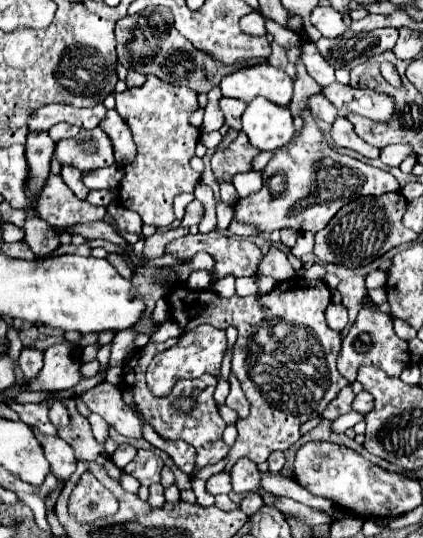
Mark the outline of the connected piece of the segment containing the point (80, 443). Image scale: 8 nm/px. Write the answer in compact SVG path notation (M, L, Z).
M69 411L69 417L71 417L71 425L59 429L59 437L65 439L75 449L75 457L81 461L97 461L107 469L111 477L119 479L121 469L113 465L105 447L95 441L89 421L83 415L79 415L79 411Z

